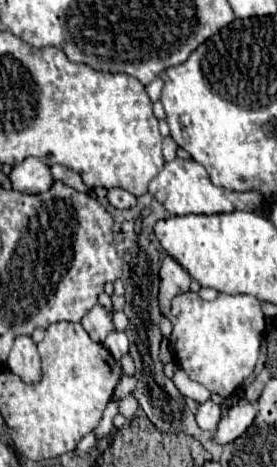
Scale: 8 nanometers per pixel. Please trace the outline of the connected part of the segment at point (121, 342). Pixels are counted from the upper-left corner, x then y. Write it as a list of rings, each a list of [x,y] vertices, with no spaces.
[[[112,331],[112,335],[108,335],[108,339],[104,341],[104,347],[112,353],[112,357],[116,361],[120,361],[120,357],[124,353],[128,353],[128,337],[124,333],[118,333],[118,331]]]

